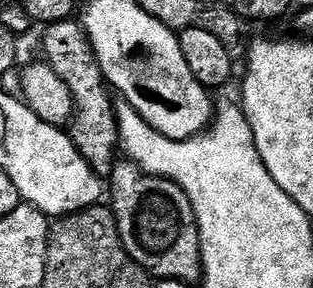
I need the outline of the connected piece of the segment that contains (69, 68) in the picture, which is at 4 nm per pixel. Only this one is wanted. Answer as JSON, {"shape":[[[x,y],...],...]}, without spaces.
{"shape":[[[74,18],[62,19],[56,23],[46,24],[43,35],[43,55],[42,58],[53,69],[53,73],[57,73],[57,77],[61,77],[61,81],[65,81],[65,85],[69,85],[69,93],[75,102],[74,114],[69,124],[69,134],[75,142],[75,147],[81,153],[81,157],[85,157],[85,161],[90,165],[91,170],[100,177],[110,176],[111,170],[117,162],[117,152],[120,150],[119,141],[119,120],[115,117],[116,100],[111,100],[113,96],[112,88],[107,82],[107,78],[103,75],[101,65],[95,56],[95,50],[91,47],[91,42],[86,31],[83,30],[82,22],[76,21]]]}

